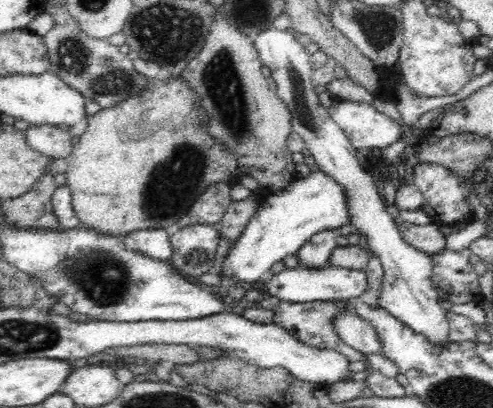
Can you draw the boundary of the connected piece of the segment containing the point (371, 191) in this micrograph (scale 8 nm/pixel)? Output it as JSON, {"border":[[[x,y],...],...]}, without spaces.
{"border":[[[270,27],[258,33],[254,39],[261,62],[271,69],[277,85],[275,92],[292,112],[293,131],[305,142],[305,152],[310,162],[315,162],[320,171],[345,187],[349,220],[360,231],[365,248],[379,257],[383,269],[379,307],[405,323],[412,332],[426,336],[428,344],[444,346],[449,341],[449,321],[442,300],[430,280],[434,267],[433,255],[418,251],[404,242],[398,226],[386,210],[383,194],[380,187],[376,187],[372,172],[358,160],[357,149],[330,117],[328,108],[320,104],[313,88],[315,70],[310,63],[310,54],[294,36],[291,29]]]}

